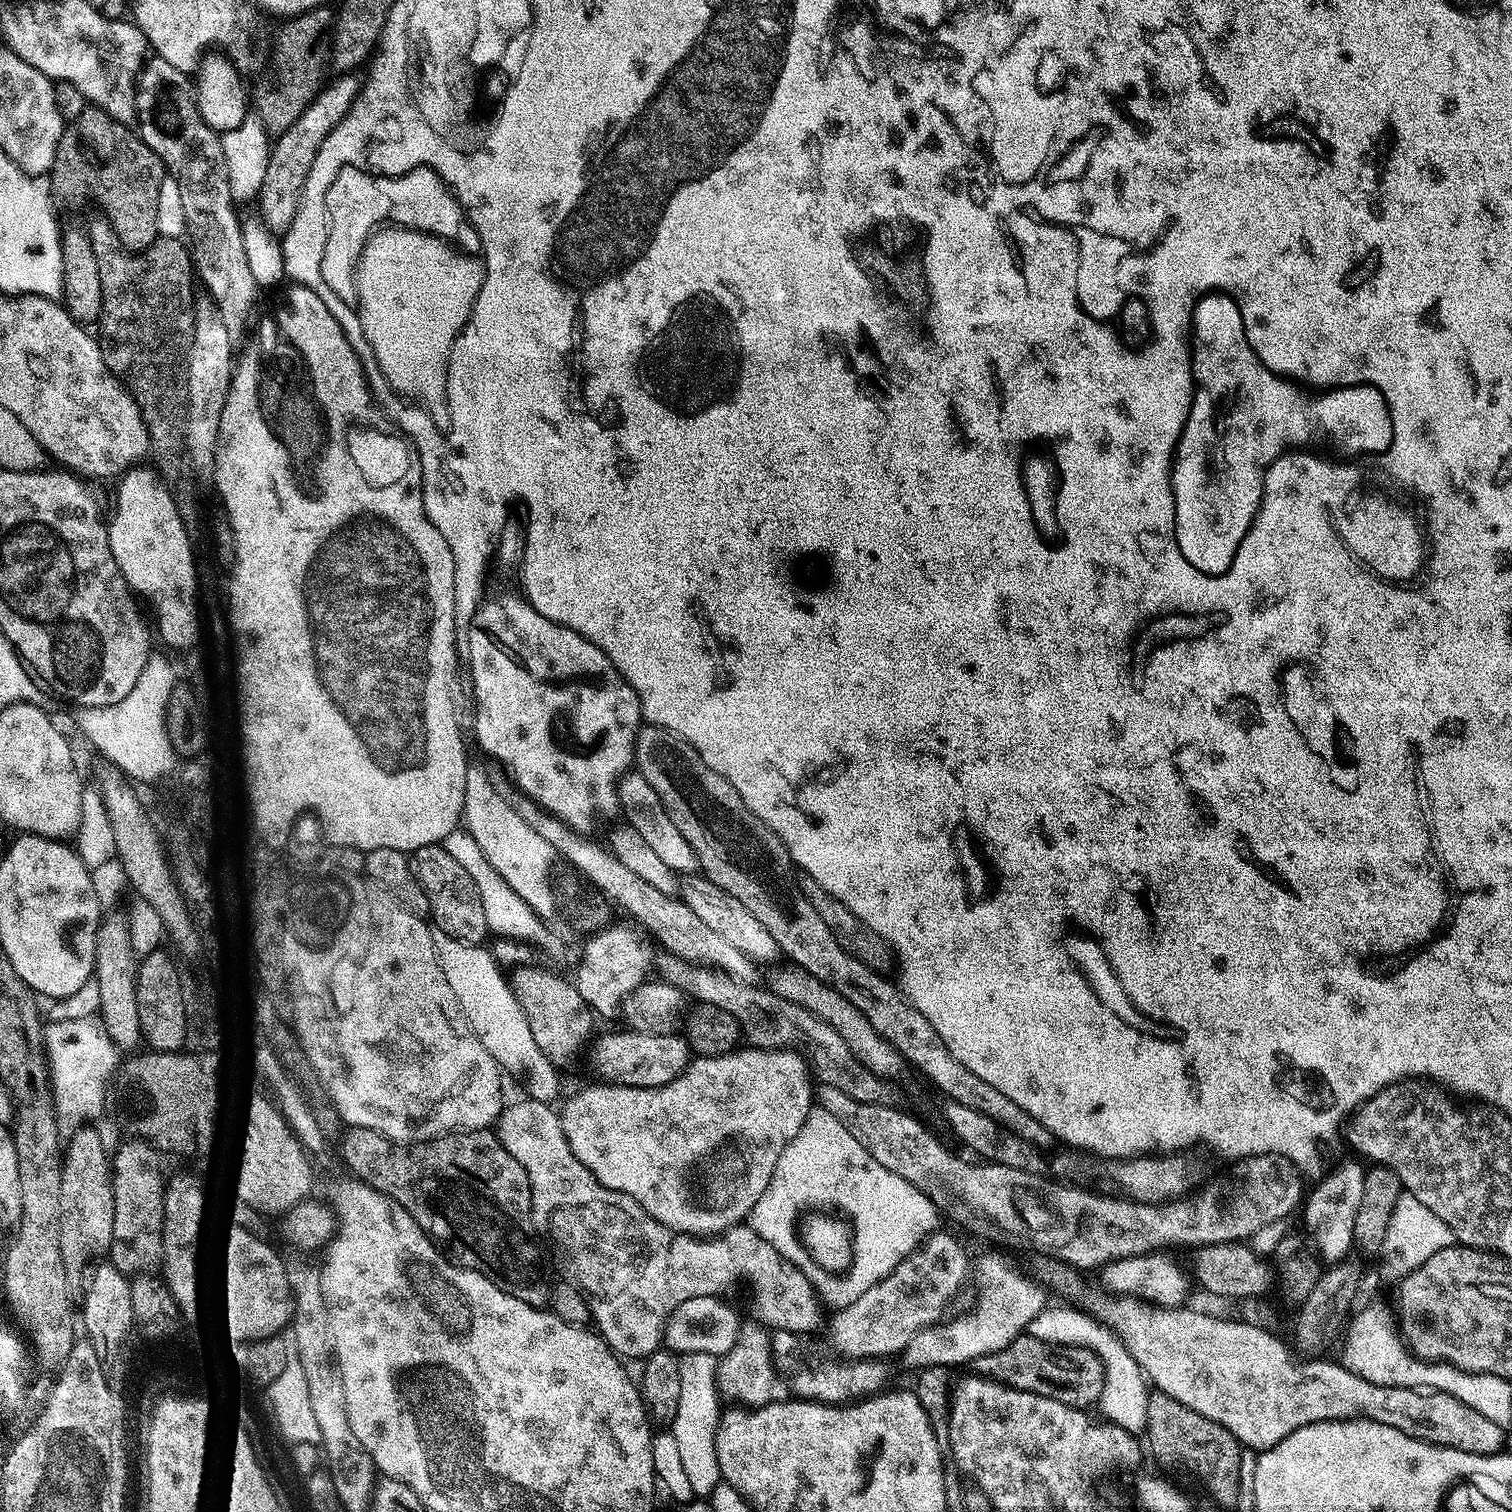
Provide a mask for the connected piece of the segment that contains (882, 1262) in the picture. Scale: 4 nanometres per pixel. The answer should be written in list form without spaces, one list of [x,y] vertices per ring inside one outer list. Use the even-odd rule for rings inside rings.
[[[819,1106],[813,1107],[812,1111],[808,1113],[802,1130],[798,1130],[798,1134],[794,1134],[794,1138],[786,1146],[786,1150],[782,1150],[768,1185],[772,1187],[772,1241],[770,1241],[770,1246],[774,1246],[774,1250],[778,1250],[778,1254],[782,1254],[782,1258],[786,1258],[794,1266],[798,1266],[798,1270],[802,1270],[802,1274],[806,1274],[806,1278],[816,1287],[816,1292],[821,1296],[823,1303],[828,1306],[833,1304],[833,1309],[836,1310],[850,1306],[850,1302],[858,1302],[858,1298],[862,1298],[862,1294],[866,1294],[866,1290],[870,1290],[870,1286],[882,1282],[882,1278],[889,1276],[914,1249],[919,1248],[938,1228],[936,1205],[923,1192],[917,1191],[902,1178],[898,1178],[896,1174],[886,1170],[886,1166],[882,1166],[882,1162],[874,1159],[860,1145],[858,1138],[854,1138],[854,1134],[850,1134],[850,1130],[846,1130],[846,1126],[842,1126],[842,1122],[838,1122],[838,1118],[834,1118],[834,1114],[830,1114],[825,1108]],[[826,1198],[834,1198],[842,1208],[846,1208],[852,1214],[852,1218],[856,1218],[856,1264],[854,1264],[850,1276],[843,1273],[836,1275],[825,1271],[811,1251],[800,1248],[796,1244],[796,1238],[792,1232],[794,1218],[806,1206],[824,1204]]]

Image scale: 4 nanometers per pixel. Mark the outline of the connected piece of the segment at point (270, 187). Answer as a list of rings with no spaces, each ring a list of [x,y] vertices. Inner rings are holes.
[[[340,74],[335,77],[337,80],[333,84],[332,81],[325,83],[314,98],[314,102],[310,102],[310,106],[302,114],[302,118],[298,118],[298,122],[294,122],[290,130],[275,137],[262,169],[258,193],[258,201],[260,200],[258,215],[271,232],[283,234],[294,222],[294,214],[298,214],[300,199],[310,170],[314,166],[314,158],[318,158],[322,142],[326,142],[328,135],[346,118],[352,109],[352,104],[360,95],[362,84],[354,77],[352,74]]]

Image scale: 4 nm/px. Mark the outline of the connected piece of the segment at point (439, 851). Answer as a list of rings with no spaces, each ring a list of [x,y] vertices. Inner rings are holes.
[[[443,843],[422,846],[411,853],[410,859],[416,881],[422,890],[426,890],[426,898],[430,902],[431,923],[458,942],[483,945],[490,933],[486,910],[482,910],[482,898],[478,894],[478,886],[474,886],[474,878],[466,874],[466,869],[452,857]]]

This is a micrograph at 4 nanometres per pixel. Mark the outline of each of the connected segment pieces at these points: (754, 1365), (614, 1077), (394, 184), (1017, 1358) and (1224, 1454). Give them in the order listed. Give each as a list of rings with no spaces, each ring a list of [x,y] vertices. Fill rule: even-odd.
[[[759,1322],[745,1323],[741,1327],[732,1349],[719,1357],[717,1366],[717,1386],[719,1395],[725,1401],[740,1406],[760,1408],[764,1404],[782,1404],[789,1399],[790,1389],[787,1380],[776,1371],[772,1361],[772,1337],[769,1329]]]
[[[631,1030],[623,1031],[608,1032],[600,1037],[597,1035],[594,1047],[591,1049],[592,1060],[607,1083],[625,1084],[631,1088],[657,1088],[674,1082],[674,1078],[688,1071],[690,1049],[683,1035],[671,1032],[646,1034]],[[595,1044],[596,1049],[594,1049]]]
[[[416,168],[400,176],[376,177],[377,189],[389,199],[389,217],[401,227],[424,232],[443,240],[453,240],[460,232],[463,209],[440,176],[432,168]]]
[[[1027,1334],[1014,1338],[1010,1346],[985,1356],[974,1362],[979,1375],[1005,1384],[1007,1388],[1042,1394],[1042,1398],[1054,1398],[1071,1408],[1088,1410],[1103,1397],[1104,1363],[1089,1348],[1079,1348],[1073,1344],[1047,1344]]]
[[[1149,1391],[1146,1402],[1148,1426],[1146,1437],[1152,1452],[1160,1460],[1177,1460],[1184,1468],[1189,1468],[1204,1483],[1209,1494],[1224,1508],[1232,1508],[1240,1496],[1240,1441],[1218,1422],[1182,1406],[1170,1394]]]

